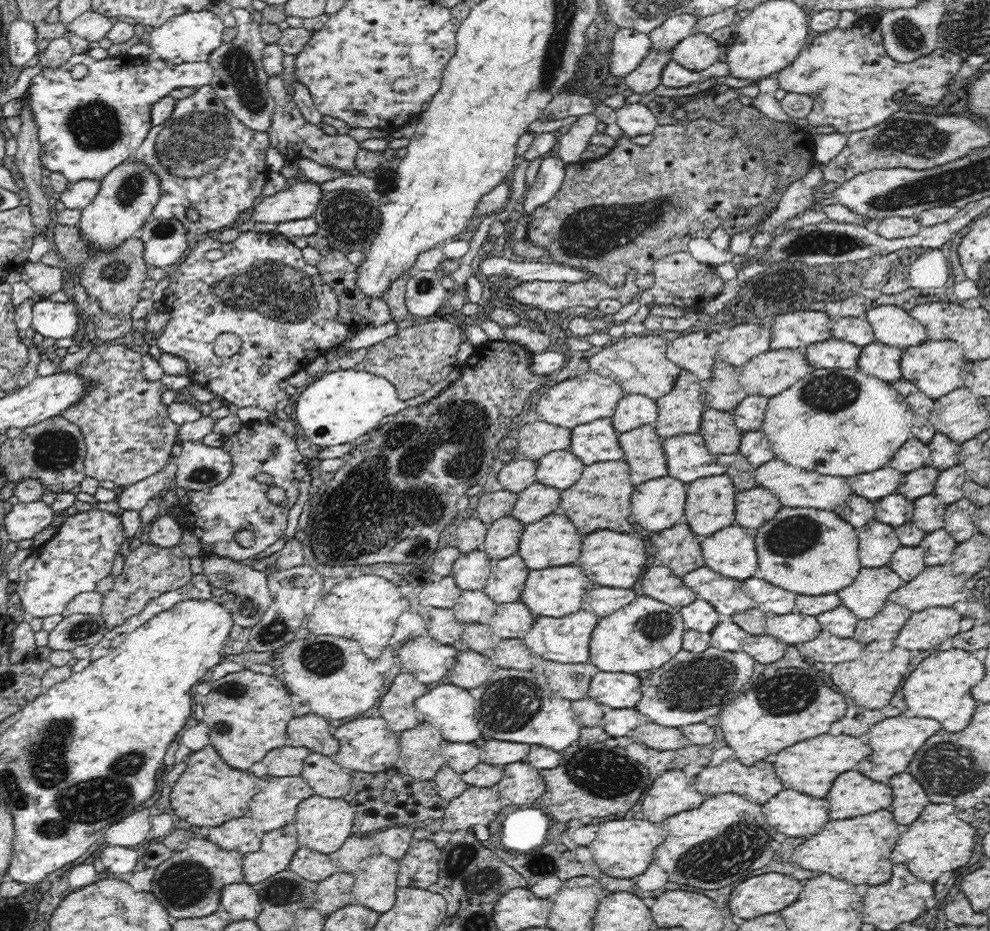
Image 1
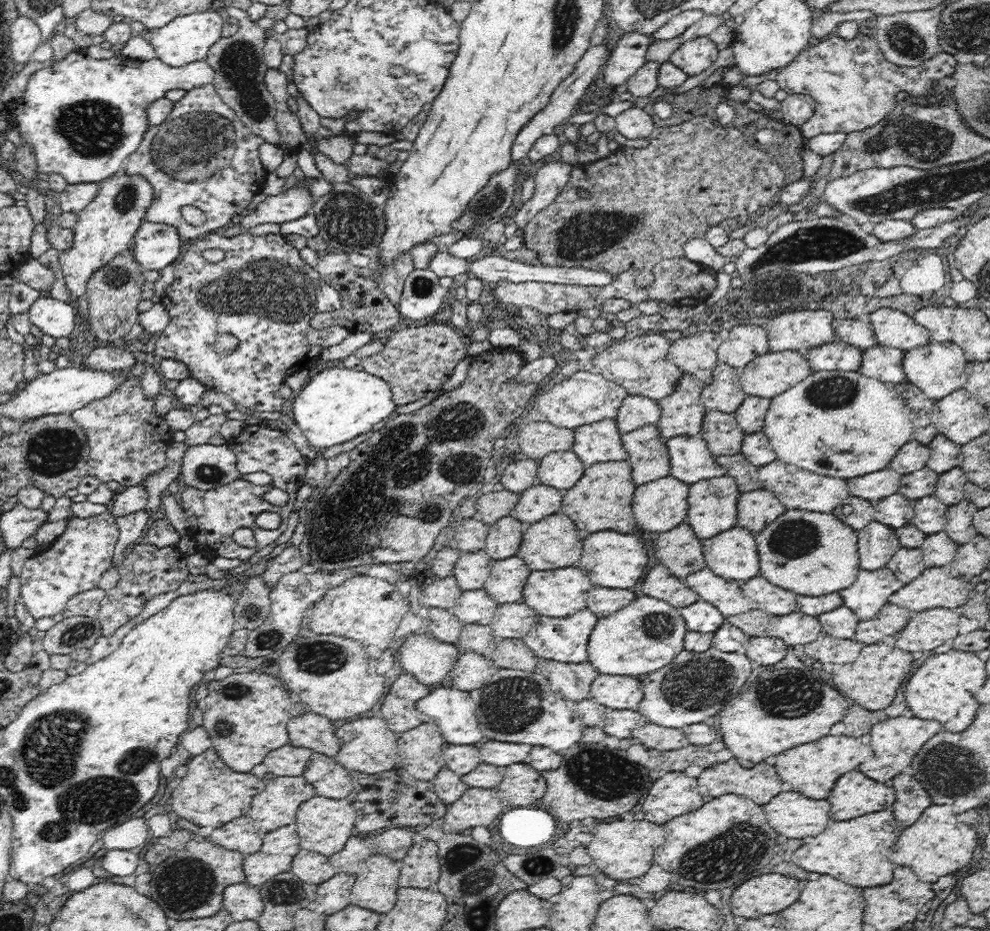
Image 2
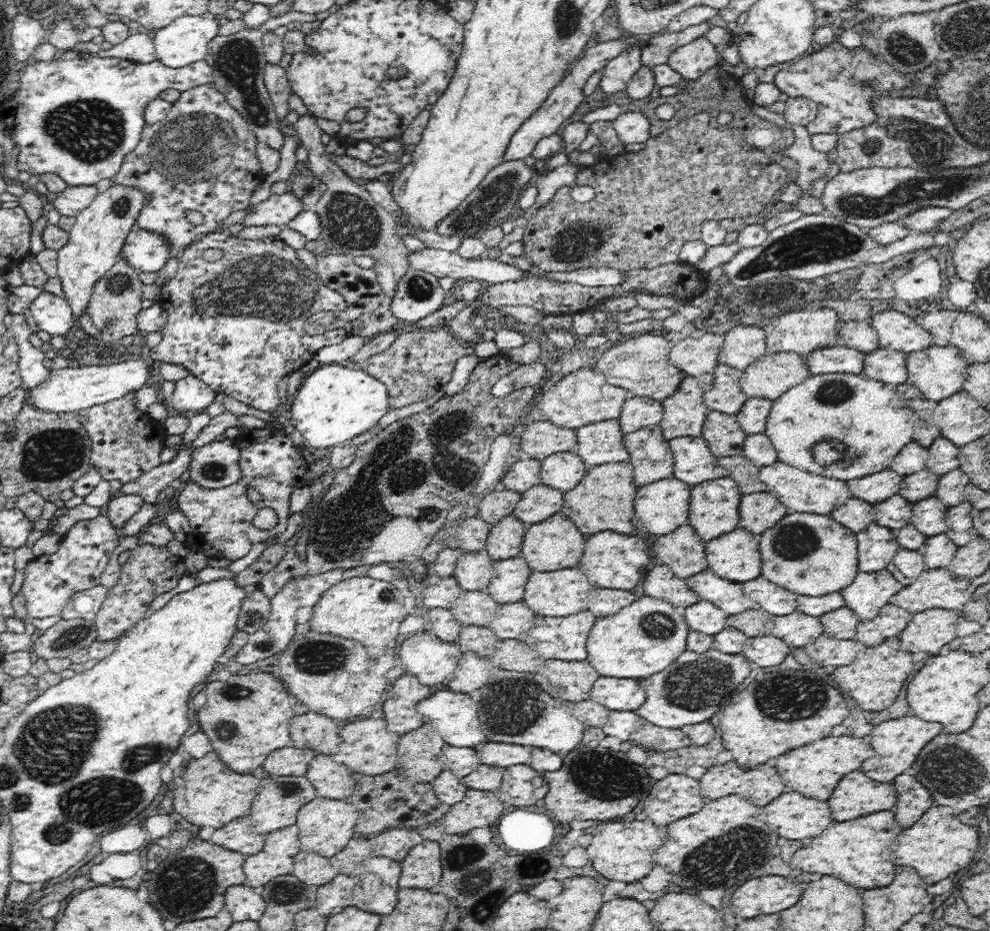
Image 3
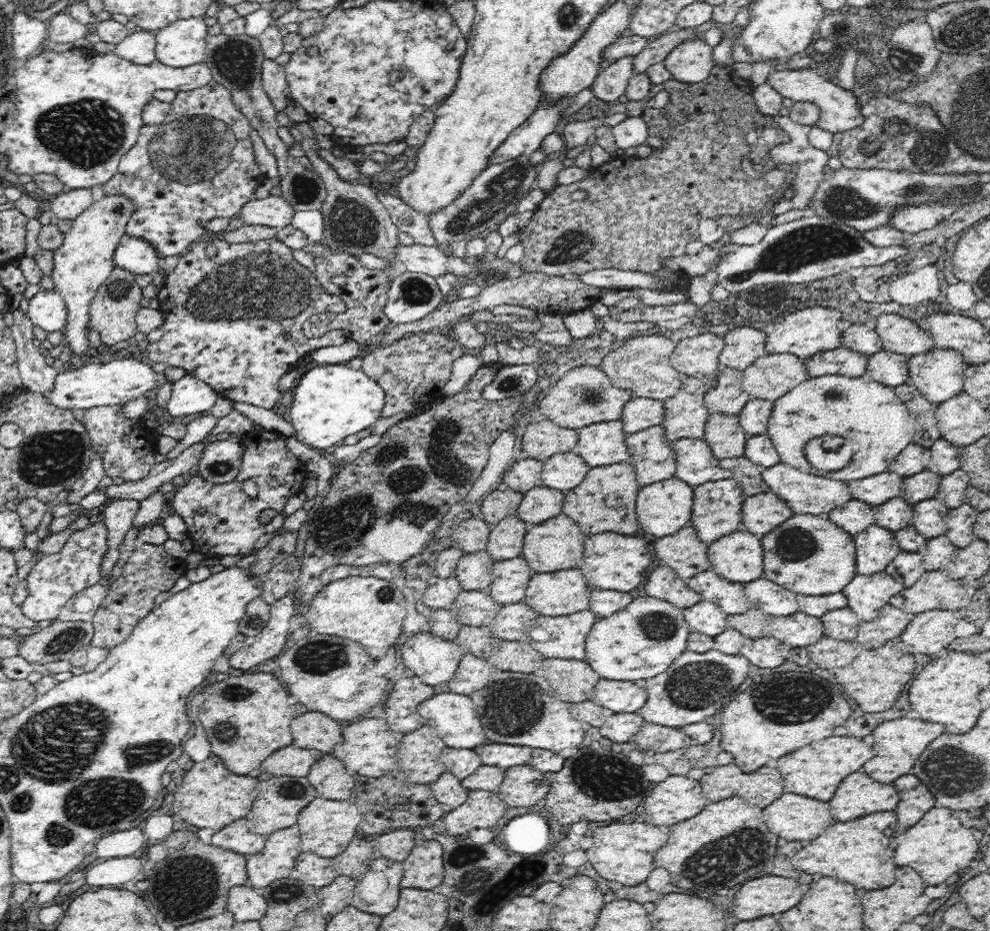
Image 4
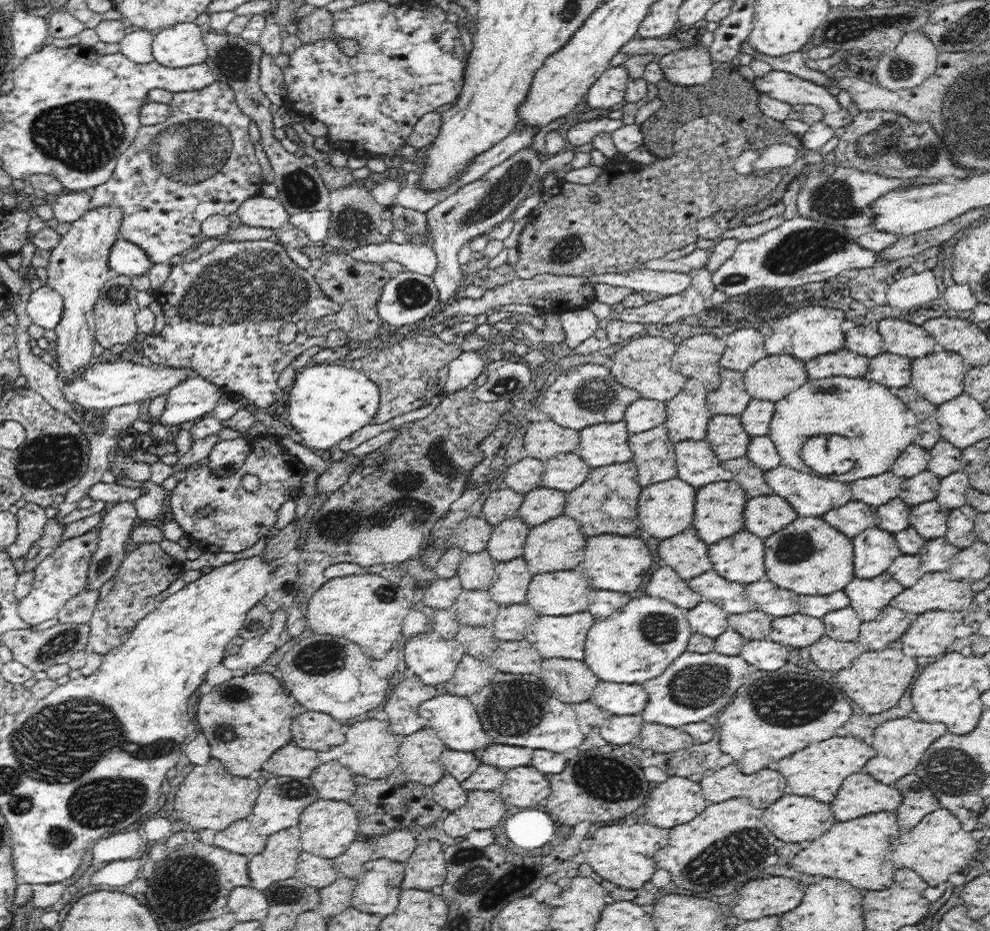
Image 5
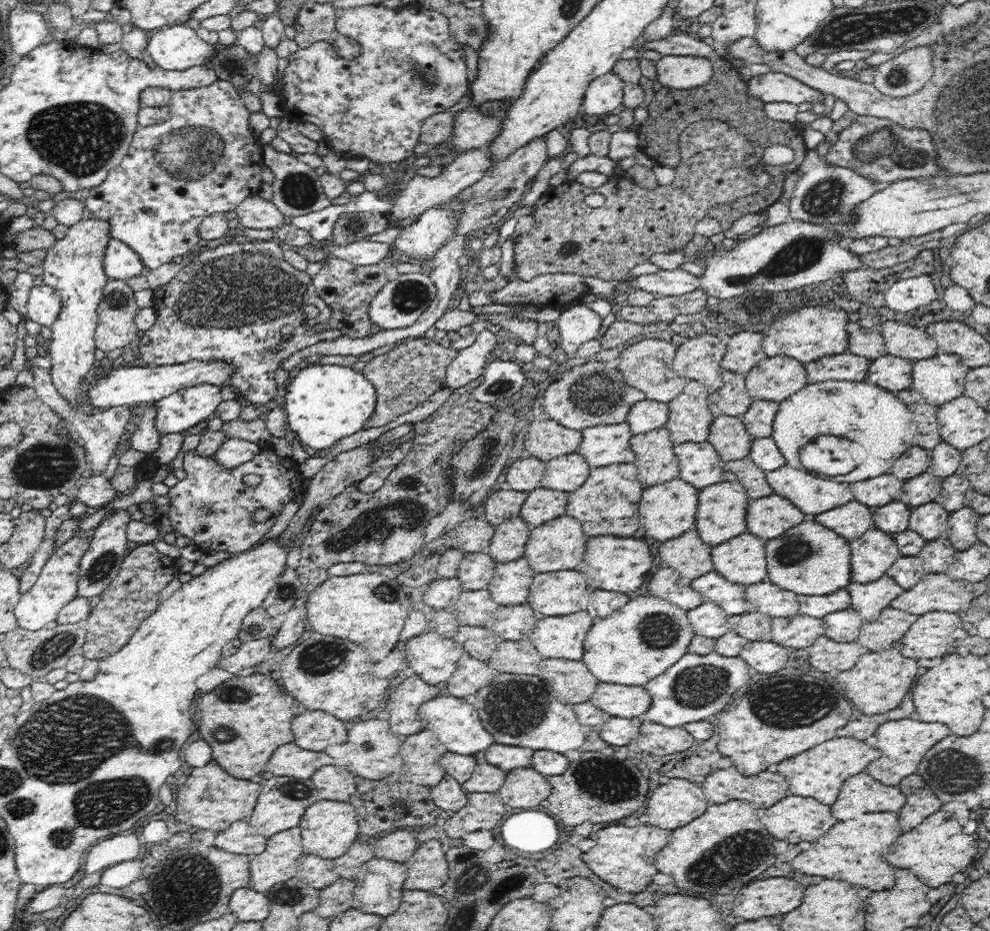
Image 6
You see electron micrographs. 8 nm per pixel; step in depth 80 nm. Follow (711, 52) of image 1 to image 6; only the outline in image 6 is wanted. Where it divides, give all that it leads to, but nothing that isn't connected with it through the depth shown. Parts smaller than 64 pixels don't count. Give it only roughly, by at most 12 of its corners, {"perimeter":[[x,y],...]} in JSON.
{"perimeter":[[666,56],[654,80],[667,89],[693,90],[713,75],[713,62]]}

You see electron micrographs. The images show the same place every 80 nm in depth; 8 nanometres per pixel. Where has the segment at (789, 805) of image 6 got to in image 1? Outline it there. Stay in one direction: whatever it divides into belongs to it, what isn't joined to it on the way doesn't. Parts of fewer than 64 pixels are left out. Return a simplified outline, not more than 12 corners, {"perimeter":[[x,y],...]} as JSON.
{"perimeter":[[784,789],[761,805],[787,837],[822,832],[828,800]]}

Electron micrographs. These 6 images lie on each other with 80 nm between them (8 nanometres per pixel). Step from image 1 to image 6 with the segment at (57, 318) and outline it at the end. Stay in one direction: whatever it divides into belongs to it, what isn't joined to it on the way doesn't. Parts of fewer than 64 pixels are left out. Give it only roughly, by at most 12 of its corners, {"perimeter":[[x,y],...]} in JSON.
{"perimeter":[[46,284],[30,290],[27,318],[50,327],[61,297]]}

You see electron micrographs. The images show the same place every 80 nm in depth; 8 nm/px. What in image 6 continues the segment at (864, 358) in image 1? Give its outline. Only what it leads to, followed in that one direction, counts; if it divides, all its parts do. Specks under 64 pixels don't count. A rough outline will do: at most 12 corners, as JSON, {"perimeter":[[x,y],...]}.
{"perimeter":[[892,355],[871,361],[866,382],[910,392],[913,363]]}

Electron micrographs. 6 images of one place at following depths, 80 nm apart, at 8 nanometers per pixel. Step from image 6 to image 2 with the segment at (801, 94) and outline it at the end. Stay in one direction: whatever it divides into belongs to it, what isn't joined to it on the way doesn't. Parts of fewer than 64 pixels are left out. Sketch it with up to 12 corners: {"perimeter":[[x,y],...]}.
{"perimeter":[[872,37],[814,41],[777,72],[815,100],[805,138],[864,130],[898,92],[930,96],[954,74],[941,51],[887,61]]}

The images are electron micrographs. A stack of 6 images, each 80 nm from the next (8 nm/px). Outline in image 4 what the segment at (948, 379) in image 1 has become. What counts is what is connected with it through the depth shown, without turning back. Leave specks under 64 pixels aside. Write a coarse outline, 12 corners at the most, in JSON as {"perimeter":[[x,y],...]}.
{"perimeter":[[957,350],[909,357],[910,384],[940,404],[963,391]]}

